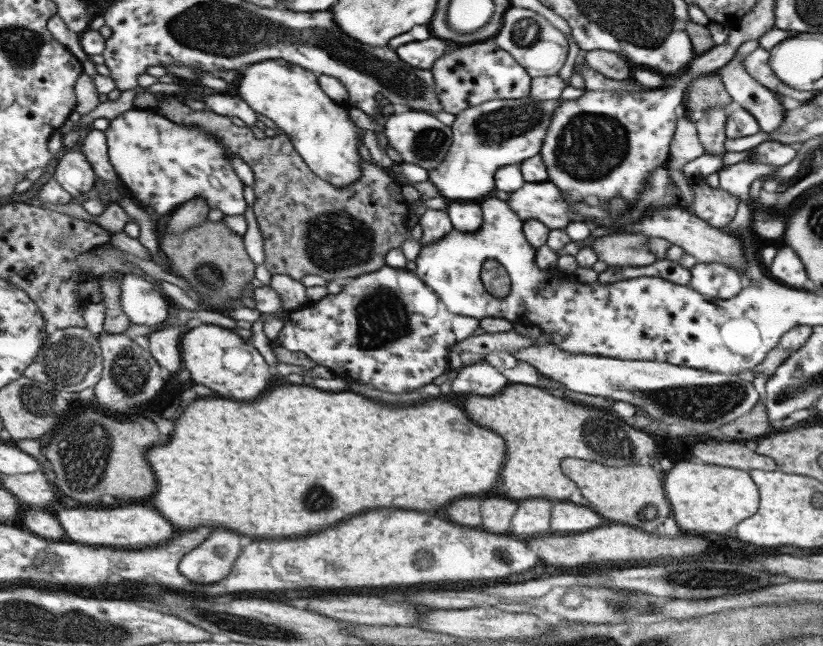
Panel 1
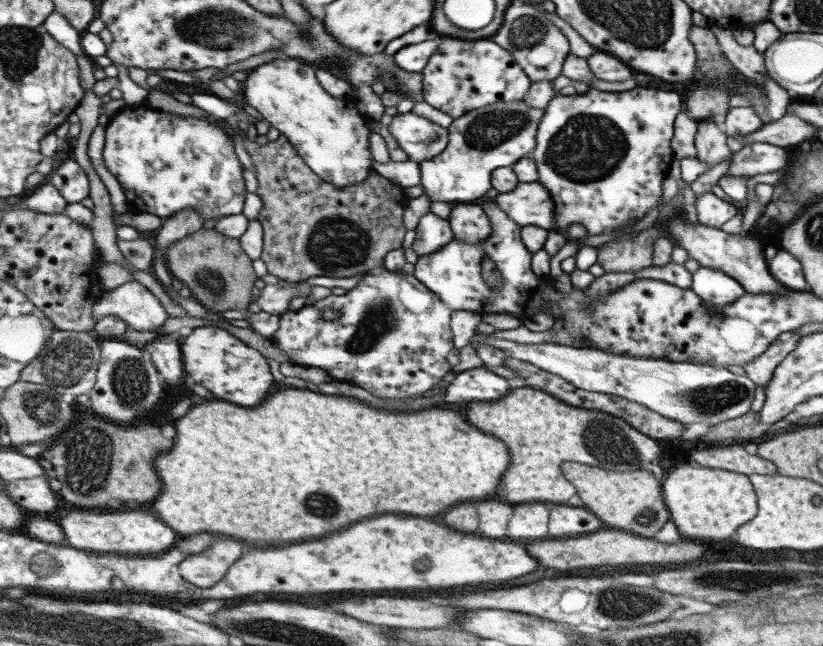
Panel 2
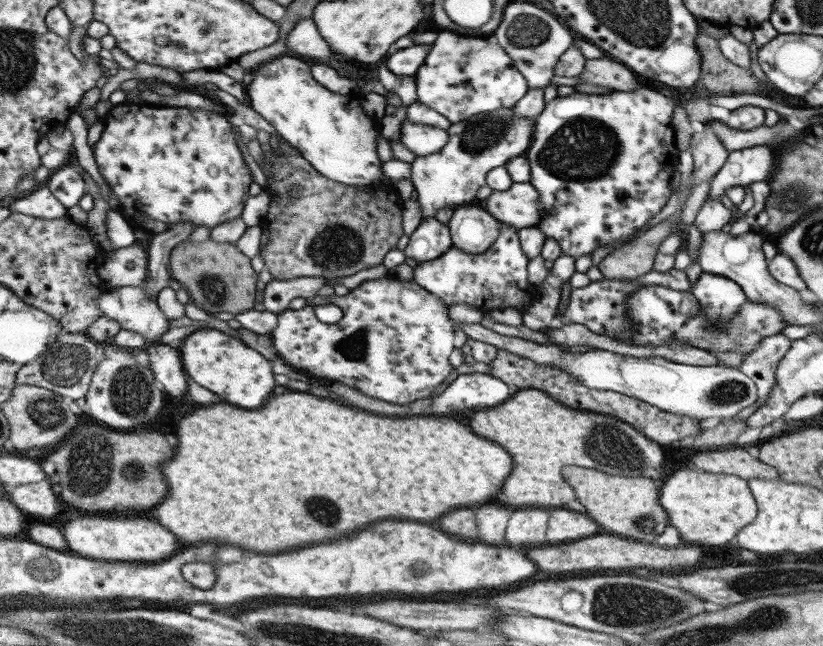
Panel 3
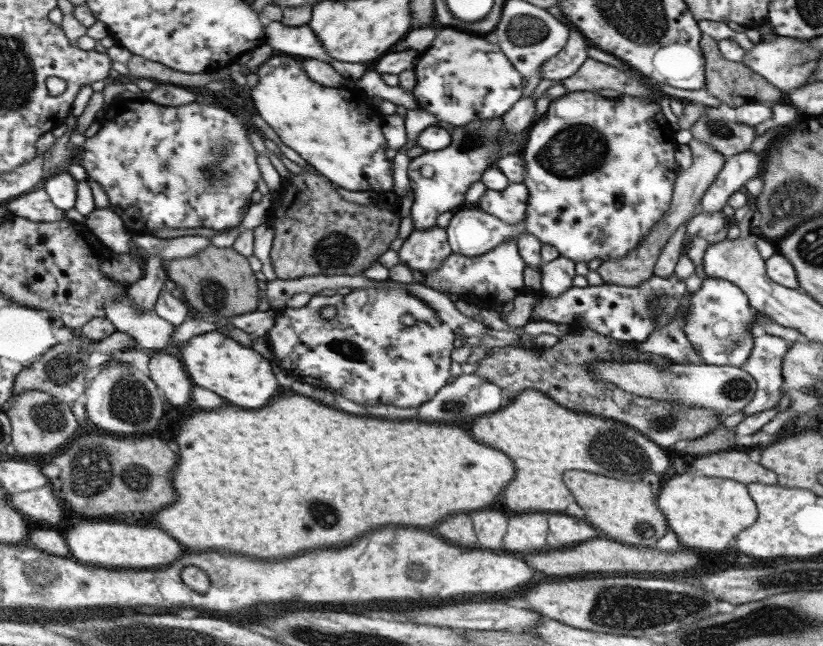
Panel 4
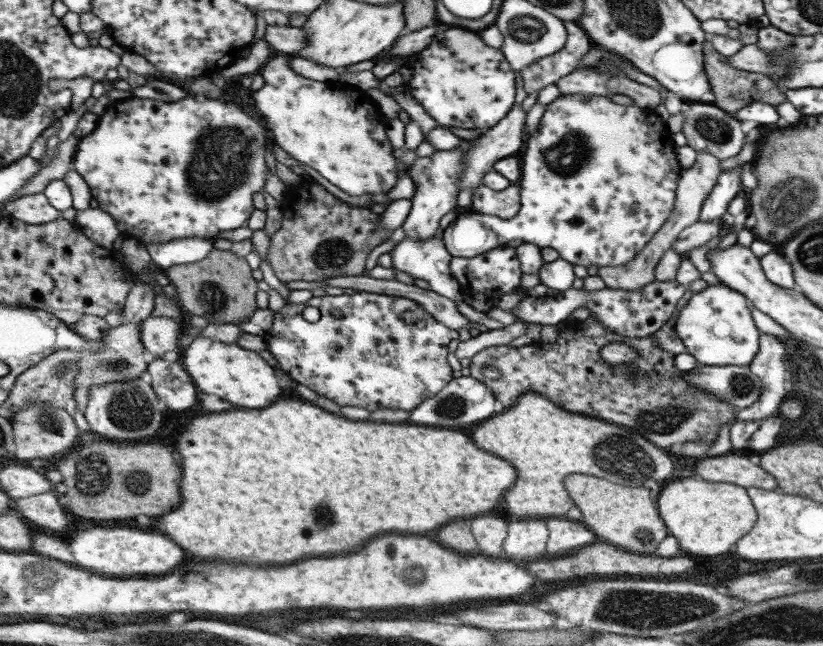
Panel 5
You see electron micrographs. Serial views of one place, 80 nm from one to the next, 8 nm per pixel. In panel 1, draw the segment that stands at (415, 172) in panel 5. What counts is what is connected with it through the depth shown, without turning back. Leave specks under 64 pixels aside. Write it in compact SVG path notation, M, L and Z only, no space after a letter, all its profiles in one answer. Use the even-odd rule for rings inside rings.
M529 96L520 99L493 99L465 108L455 115L450 126L452 143L438 168L428 172L428 178L439 194L447 201L473 201L491 195L494 188L494 172L506 164L520 164L522 160L535 156L541 148L553 111L562 99L536 101Z

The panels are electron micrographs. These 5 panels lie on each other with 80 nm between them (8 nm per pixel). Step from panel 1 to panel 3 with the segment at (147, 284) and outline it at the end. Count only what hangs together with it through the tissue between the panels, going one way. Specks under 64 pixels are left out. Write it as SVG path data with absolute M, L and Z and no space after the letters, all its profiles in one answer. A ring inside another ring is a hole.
M143 285L111 288L110 291L102 294L98 300L98 305L103 310L103 315L121 324L123 330L129 330L135 332L135 334L143 334L149 340L147 346L160 345L159 336L170 329L170 320L163 314L158 300L153 298Z

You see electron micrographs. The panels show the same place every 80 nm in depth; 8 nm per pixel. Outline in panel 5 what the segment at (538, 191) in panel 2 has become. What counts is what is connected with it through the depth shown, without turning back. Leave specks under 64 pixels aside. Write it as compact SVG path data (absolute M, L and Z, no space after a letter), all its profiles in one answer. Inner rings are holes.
M481 184L474 188L471 204L466 210L509 220L517 214L521 196L522 190L518 184L510 184L507 188L497 192Z

